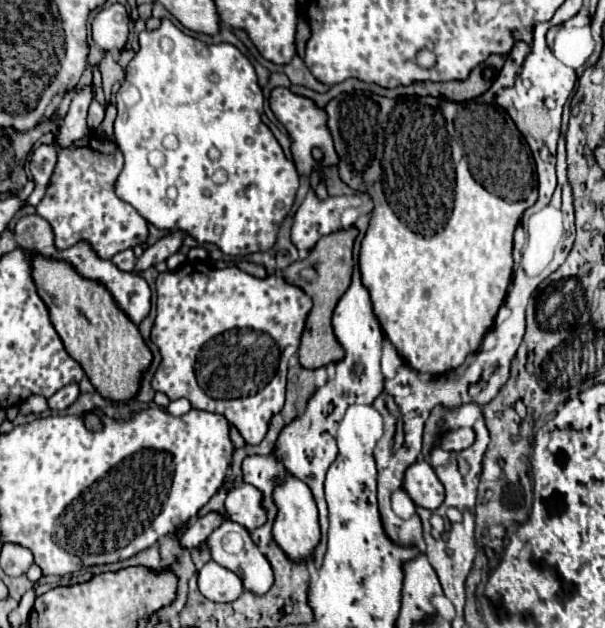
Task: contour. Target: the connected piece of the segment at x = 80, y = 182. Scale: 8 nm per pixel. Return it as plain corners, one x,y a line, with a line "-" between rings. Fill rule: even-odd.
88,136
82,142
70,146
68,150
58,152
58,164
50,178
50,186
46,188
44,198
36,206
36,212
42,218
46,218
54,228
54,242
56,242
58,250
68,248
74,242
86,240
100,258
108,260
116,252
122,252
126,248
134,248
136,244
146,242
146,236
148,236
146,220
130,204
122,202
114,192
114,184
116,184
120,170
122,170
122,152
110,140
98,140
96,136

